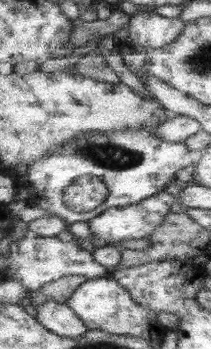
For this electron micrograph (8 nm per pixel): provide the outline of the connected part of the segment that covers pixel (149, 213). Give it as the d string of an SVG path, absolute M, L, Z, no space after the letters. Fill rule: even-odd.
M162 191L141 201L140 203L130 205L124 208L110 208L105 212L102 212L98 217L91 219L87 225L91 233L98 237L100 240L97 242L90 242L84 240L82 243L90 248L95 248L98 244L104 246L114 246L114 242L124 241L124 239L144 239L144 237L150 237L152 231L158 228L158 225L162 224L169 215L170 209L172 209L172 203L177 201L177 198L166 191Z

